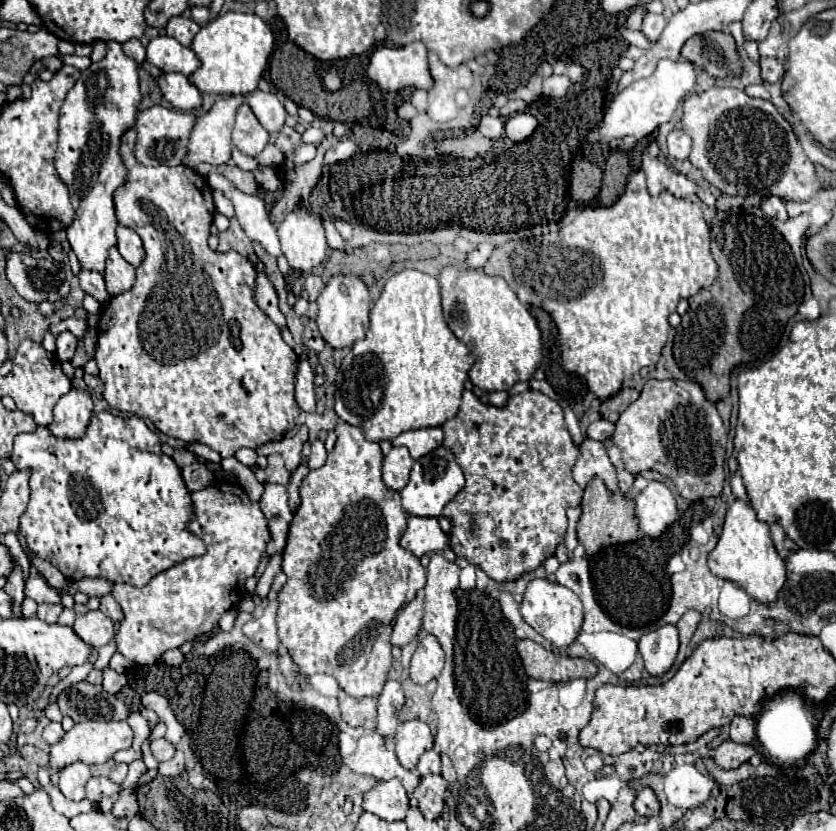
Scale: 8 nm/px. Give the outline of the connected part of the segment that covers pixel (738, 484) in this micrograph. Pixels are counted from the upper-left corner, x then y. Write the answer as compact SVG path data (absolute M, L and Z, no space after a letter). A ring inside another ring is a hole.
M740 472L732 474L730 486L732 486L732 494L734 494L738 500L746 500L746 504L750 504L748 494L746 494L746 488L744 488L744 482L742 482L742 478L740 478Z

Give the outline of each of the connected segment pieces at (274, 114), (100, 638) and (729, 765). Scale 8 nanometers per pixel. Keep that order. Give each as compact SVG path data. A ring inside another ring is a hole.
M256 90L248 96L248 104L250 104L252 112L258 116L258 122L268 132L280 132L282 130L286 110L284 110L284 106L282 106L282 102L278 100L276 94Z
M94 610L76 618L74 632L92 648L100 648L114 636L114 624L100 610Z
M726 740L712 750L712 758L722 770L738 768L740 764L748 762L754 754L756 754L756 748L752 744L736 744L732 740Z

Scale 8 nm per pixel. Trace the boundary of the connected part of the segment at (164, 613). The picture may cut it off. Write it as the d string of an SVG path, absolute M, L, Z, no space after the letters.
M220 482L208 486L206 490L192 492L192 500L196 508L196 520L190 522L188 528L208 544L208 552L202 558L190 558L180 564L174 564L172 568L154 576L142 588L130 584L114 584L112 588L112 596L120 602L124 610L124 622L120 624L120 630L116 634L118 652L126 656L132 664L142 668L150 668L166 650L180 648L184 642L190 642L196 636L210 632L218 624L222 612L230 610L242 600L244 582L256 574L256 568L262 556L266 554L266 546L270 542L268 522L260 510L260 504L252 502L238 484Z

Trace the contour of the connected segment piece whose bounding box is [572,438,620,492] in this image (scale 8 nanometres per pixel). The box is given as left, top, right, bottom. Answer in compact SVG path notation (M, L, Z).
M586 438L580 448L582 448L582 454L572 468L572 474L574 474L574 480L578 482L578 486L584 488L592 476L598 476L606 484L608 492L620 492L616 468L612 466L612 462L608 458L606 444L600 440Z

